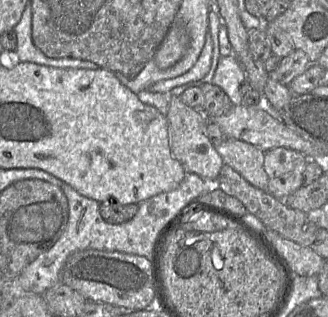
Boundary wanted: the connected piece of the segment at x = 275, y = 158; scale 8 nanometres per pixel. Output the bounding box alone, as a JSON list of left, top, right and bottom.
[264,147,309,200]

